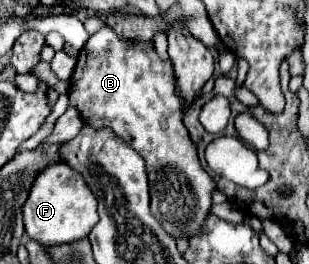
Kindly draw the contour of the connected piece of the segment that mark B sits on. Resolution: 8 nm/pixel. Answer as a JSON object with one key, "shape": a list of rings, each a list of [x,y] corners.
{"shape":[[[103,26],[87,40],[87,44],[79,52],[77,66],[71,76],[69,98],[71,106],[81,112],[87,124],[91,124],[93,128],[109,126],[119,138],[127,140],[129,146],[145,160],[151,190],[151,214],[159,220],[163,230],[175,240],[199,234],[213,204],[211,196],[215,190],[215,180],[203,170],[197,158],[197,146],[189,138],[189,132],[183,124],[183,108],[179,98],[175,96],[175,76],[171,64],[163,62],[153,46],[125,44],[109,26]]]}

